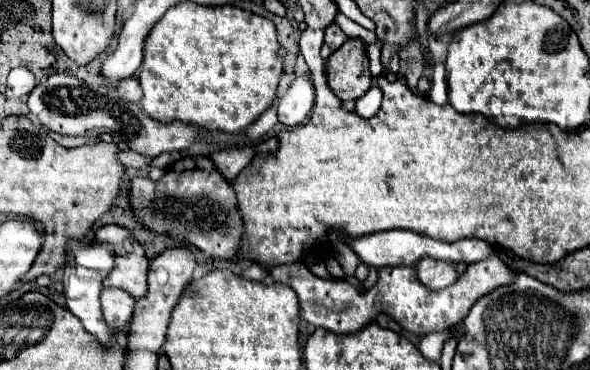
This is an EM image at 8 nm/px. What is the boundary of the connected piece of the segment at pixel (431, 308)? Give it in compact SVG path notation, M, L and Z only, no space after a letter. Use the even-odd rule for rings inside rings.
M494 253L484 261L468 265L462 277L440 291L430 291L416 279L414 267L384 267L378 273L378 283L368 289L366 293L359 293L357 288L346 281L330 281L316 277L306 265L278 265L272 269L272 277L276 283L284 283L292 287L300 299L300 315L308 323L316 327L324 327L336 333L354 333L376 319L378 313L388 313L390 317L400 323L402 329L414 335L428 335L428 333L442 333L458 325L476 303L478 297L486 295L488 291L512 283L512 269L500 261Z

